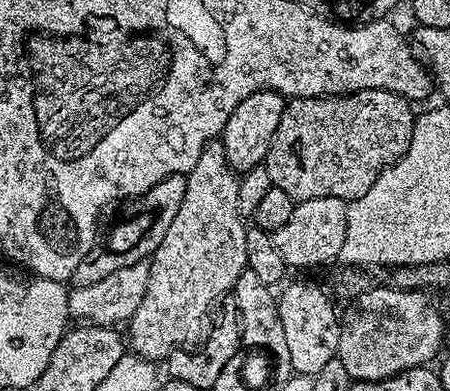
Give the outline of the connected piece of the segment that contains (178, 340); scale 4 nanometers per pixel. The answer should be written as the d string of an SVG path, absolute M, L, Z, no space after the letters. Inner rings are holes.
M221 143L206 144L203 154L199 154L199 162L195 162L195 166L185 176L183 206L179 206L179 214L175 214L171 226L167 226L163 242L159 242L148 261L147 294L143 294L139 310L135 310L127 322L127 348L132 355L142 360L168 361L169 355L188 345L185 343L196 334L209 307L224 296L226 299L232 293L239 274L247 271L247 224L239 210L238 179L238 173L227 162Z

